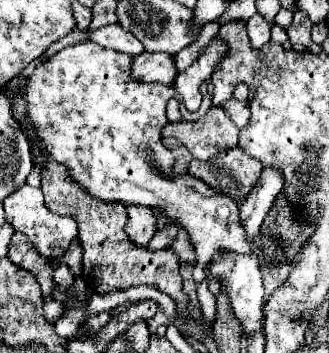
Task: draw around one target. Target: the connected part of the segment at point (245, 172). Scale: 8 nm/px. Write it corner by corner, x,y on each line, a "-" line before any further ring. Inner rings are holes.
240,147
224,149
210,161
192,159
188,165
188,173
208,183
208,187
236,199
240,205
248,191
258,183
262,165
260,161
248,157

